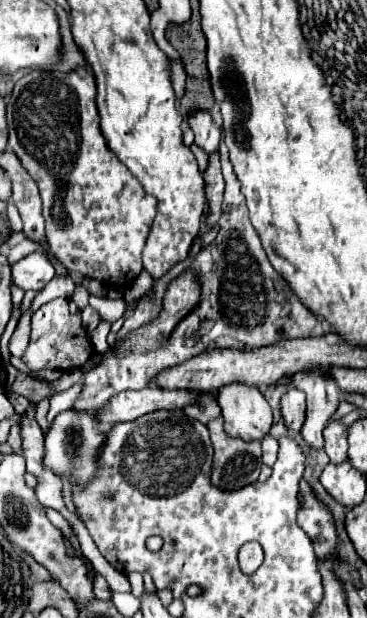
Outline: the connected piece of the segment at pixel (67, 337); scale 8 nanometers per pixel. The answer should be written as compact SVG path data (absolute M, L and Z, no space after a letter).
M55 298L43 304L31 318L31 342L21 360L29 370L69 370L81 368L93 356L93 344L87 330L81 324L81 310L69 298Z

